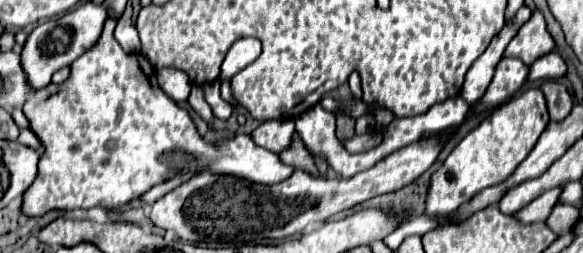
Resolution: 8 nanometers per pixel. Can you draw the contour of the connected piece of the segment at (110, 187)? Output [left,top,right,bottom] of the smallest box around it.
[21,35,295,217]

